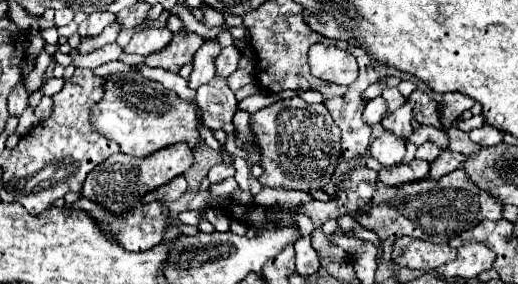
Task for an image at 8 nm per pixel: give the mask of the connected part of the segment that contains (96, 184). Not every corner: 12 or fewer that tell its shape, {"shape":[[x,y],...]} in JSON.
{"shape":[[187,143],[137,159],[115,153],[81,195],[123,217],[145,193],[183,175]]}

